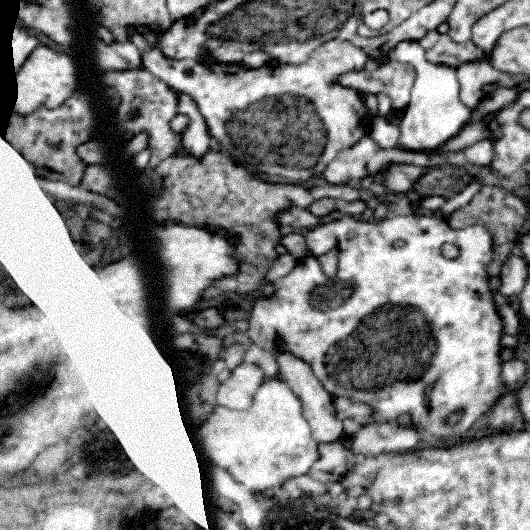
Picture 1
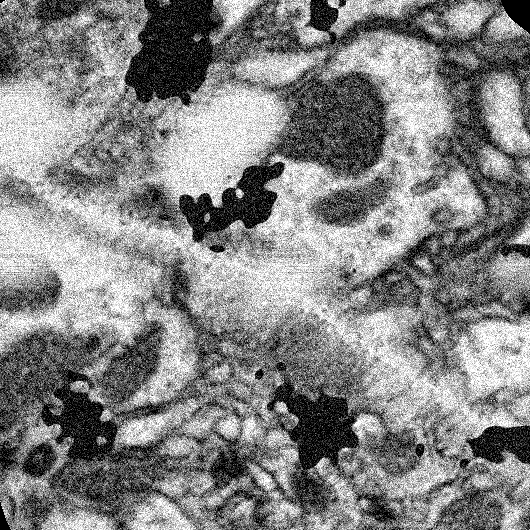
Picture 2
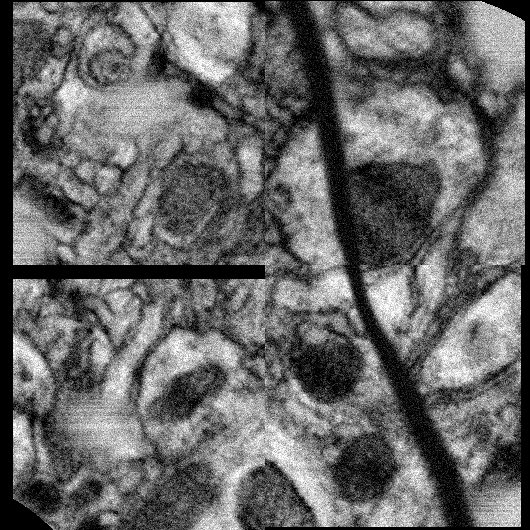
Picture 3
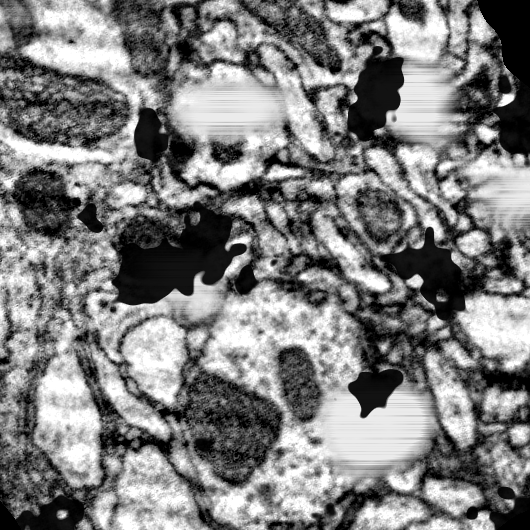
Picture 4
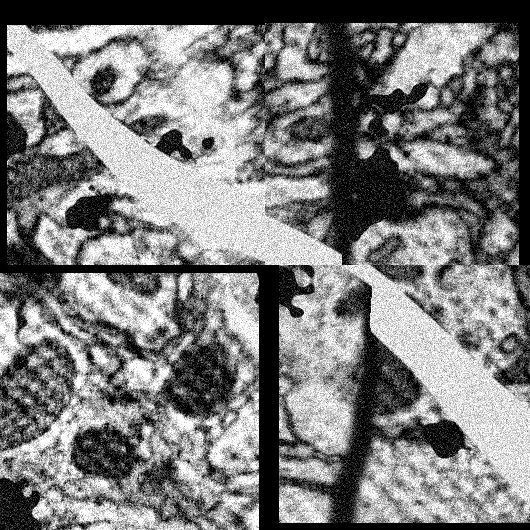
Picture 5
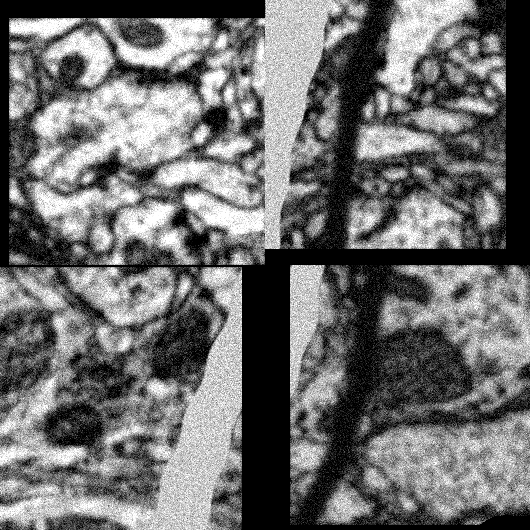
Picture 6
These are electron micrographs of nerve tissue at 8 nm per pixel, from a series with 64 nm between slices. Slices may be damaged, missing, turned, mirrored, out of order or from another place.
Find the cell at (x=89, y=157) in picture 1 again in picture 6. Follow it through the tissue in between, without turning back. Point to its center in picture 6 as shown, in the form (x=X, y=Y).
(x=80, y=217)

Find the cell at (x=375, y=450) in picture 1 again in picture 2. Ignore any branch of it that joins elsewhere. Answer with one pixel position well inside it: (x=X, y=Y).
(x=280, y=68)

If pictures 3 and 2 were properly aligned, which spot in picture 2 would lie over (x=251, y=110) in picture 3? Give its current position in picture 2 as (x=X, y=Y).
(x=423, y=319)

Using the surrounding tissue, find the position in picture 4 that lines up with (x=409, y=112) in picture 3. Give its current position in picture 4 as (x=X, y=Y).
(x=298, y=495)

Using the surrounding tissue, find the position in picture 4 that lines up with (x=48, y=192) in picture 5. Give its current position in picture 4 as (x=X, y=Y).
(x=259, y=12)

